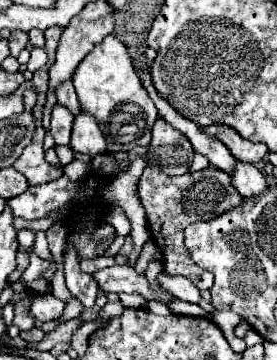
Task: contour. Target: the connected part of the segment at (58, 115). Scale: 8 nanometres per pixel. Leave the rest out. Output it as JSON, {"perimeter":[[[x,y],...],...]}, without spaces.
{"perimeter":[[[61,105],[53,107],[53,117],[51,117],[51,135],[55,139],[55,145],[69,145],[71,141],[71,127],[73,119],[69,109],[63,109]]]}

